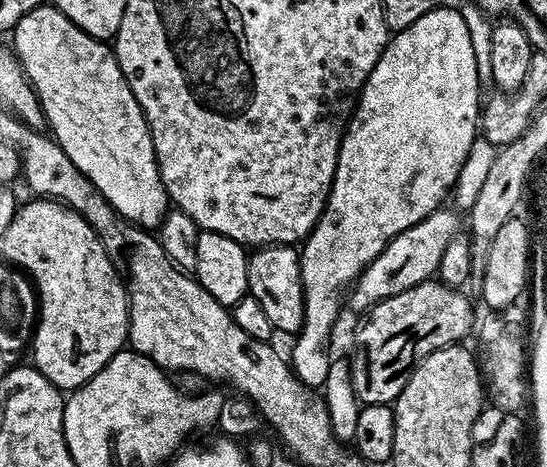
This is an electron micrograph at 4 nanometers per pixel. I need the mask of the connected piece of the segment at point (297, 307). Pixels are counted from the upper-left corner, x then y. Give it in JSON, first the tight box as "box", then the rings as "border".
{"box":[249,245,305,334],"border":[[[267,245],[249,253],[249,296],[263,307],[278,334],[301,332],[305,321],[305,296],[301,282],[301,254],[291,245]]]}

